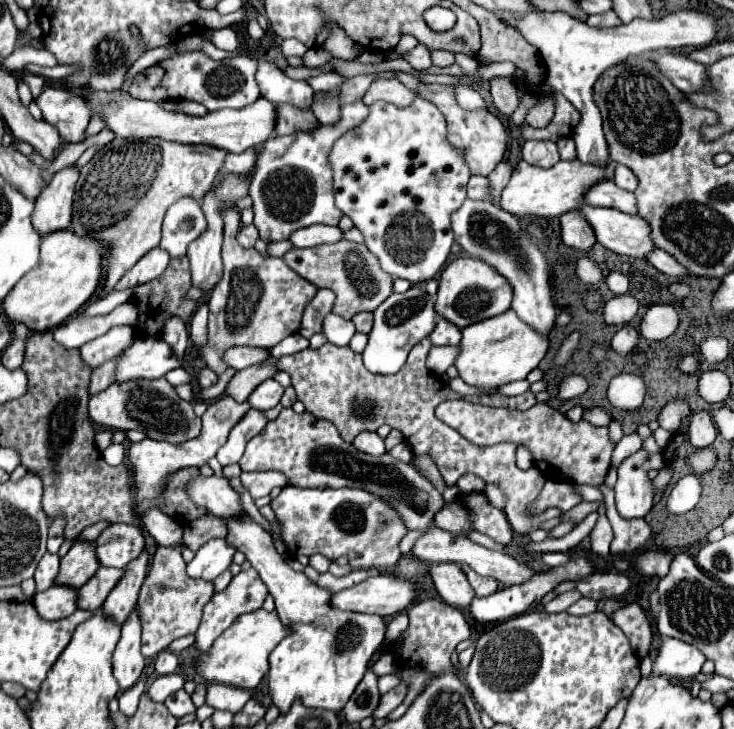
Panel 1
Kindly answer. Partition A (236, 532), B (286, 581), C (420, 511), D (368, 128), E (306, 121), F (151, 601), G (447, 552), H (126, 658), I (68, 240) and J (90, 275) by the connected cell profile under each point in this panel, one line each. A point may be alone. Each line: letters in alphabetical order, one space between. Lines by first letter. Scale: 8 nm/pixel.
A B
C
D
E
F
G
H
I J

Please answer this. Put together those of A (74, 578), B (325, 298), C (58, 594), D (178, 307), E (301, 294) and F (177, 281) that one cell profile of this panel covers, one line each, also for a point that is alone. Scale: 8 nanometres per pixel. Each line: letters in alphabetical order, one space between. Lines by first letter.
A
B
C
D F
E

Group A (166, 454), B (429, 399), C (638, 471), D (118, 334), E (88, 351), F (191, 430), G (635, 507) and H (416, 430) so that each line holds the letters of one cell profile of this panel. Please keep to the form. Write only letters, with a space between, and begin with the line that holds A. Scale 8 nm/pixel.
A
B H
C G
D E
F

